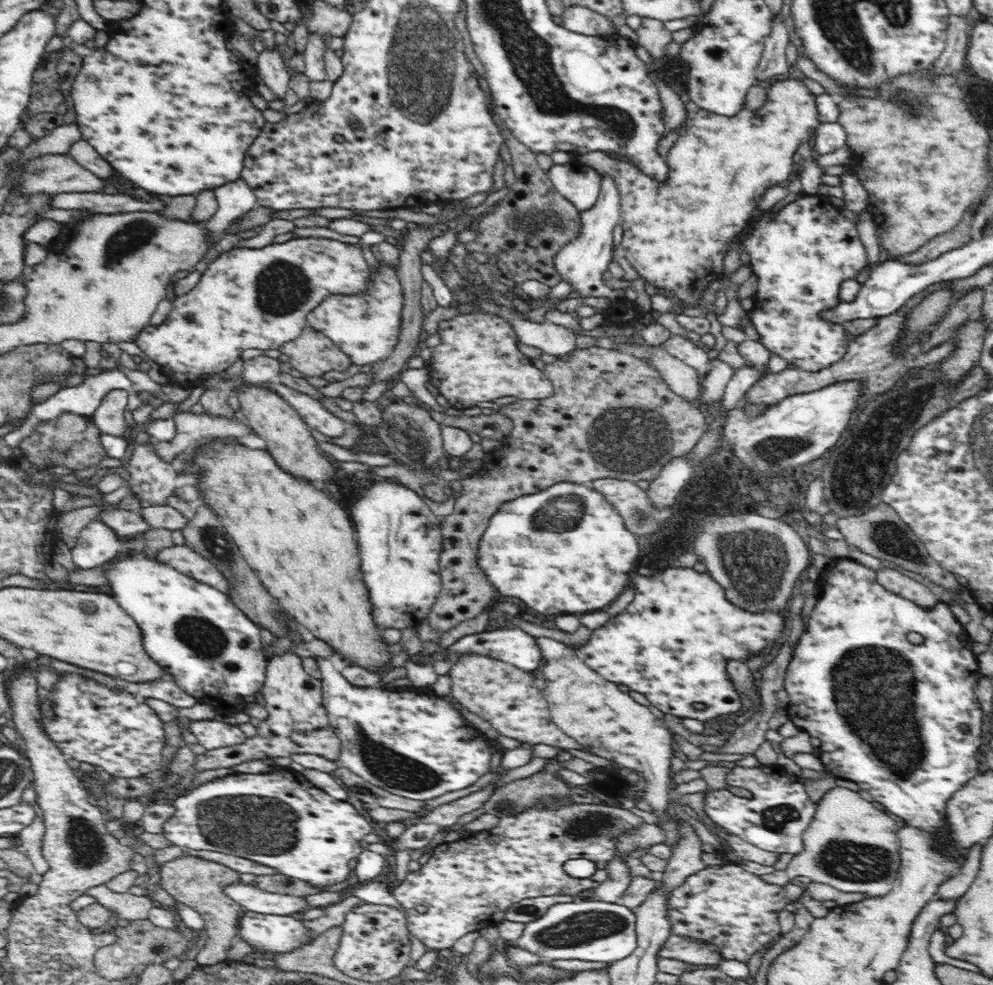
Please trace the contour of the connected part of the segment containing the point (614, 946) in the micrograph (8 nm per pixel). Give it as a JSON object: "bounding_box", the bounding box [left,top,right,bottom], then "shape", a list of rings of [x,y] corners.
{"bounding_box":[517,902,638,963],"shape":[[[573,902],[554,904],[545,916],[528,924],[517,940],[517,946],[540,956],[544,962],[578,959],[590,963],[613,963],[627,958],[638,947],[636,916],[632,909],[606,902]]]}

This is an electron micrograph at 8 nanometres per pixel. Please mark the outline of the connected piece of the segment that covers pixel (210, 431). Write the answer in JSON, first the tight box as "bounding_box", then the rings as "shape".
{"bounding_box":[154,409,255,464],"shape":[[[187,409],[173,417],[176,435],[172,442],[156,442],[154,452],[166,463],[173,464],[178,454],[188,453],[198,448],[212,437],[233,438],[255,434],[249,425],[234,418],[191,414]]]}

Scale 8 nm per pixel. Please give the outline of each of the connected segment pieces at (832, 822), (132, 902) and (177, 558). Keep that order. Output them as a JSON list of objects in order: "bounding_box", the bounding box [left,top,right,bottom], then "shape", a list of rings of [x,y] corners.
[{"bounding_box":[761,786,901,898],"shape":[[[837,786],[816,803],[814,818],[802,836],[802,852],[794,855],[785,870],[761,876],[762,881],[784,887],[797,877],[806,877],[848,894],[866,894],[867,898],[885,896],[893,890],[901,865],[896,830],[896,820],[886,812],[875,808],[856,791]]]},{"bounding_box":[86,885,156,922],"shape":[[[105,885],[94,886],[94,888],[86,890],[86,895],[94,897],[96,903],[110,911],[112,918],[126,919],[130,922],[148,919],[149,911],[156,905],[148,895],[116,894]]]},{"bounding_box":[155,545,229,596],"shape":[[[187,545],[162,548],[155,554],[155,559],[198,582],[213,585],[229,596],[229,580],[215,564]]]}]

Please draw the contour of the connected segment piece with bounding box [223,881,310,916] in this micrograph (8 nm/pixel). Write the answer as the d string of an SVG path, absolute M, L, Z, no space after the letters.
M242 881L226 886L223 892L234 899L234 902L240 907L258 914L300 915L303 910L310 908L304 896L266 892L266 890L260 890L252 885L246 885Z

